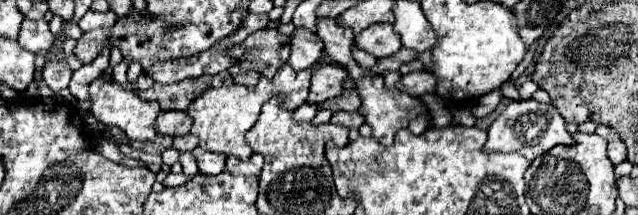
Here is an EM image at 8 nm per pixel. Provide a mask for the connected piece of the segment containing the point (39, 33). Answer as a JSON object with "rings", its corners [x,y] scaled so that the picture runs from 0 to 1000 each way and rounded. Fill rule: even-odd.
{"rings":[[[36,88],[36,126],[30,144],[30,181],[33,219],[39,219],[42,237],[52,247],[71,247],[80,228],[80,191],[83,191],[83,153],[77,144],[77,116],[71,88],[61,98],[49,98],[49,88]]]}

